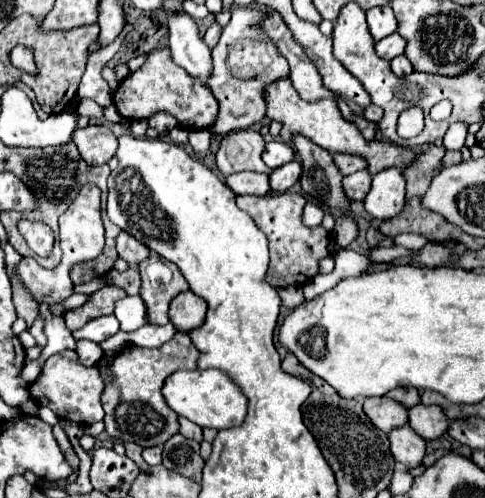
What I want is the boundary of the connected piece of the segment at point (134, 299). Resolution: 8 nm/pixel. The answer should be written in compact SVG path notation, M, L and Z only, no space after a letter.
M125 296L115 306L115 316L121 320L121 330L137 330L147 324L145 304L139 296Z

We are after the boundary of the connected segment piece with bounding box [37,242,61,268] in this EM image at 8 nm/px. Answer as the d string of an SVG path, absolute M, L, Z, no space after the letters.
M55 242L55 248L53 248L53 256L51 258L37 258L37 262L43 268L55 268L61 262L61 246L59 246L59 242Z

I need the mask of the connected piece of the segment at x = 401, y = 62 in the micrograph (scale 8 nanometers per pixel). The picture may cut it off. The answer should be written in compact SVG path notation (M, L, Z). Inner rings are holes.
M397 56L397 58L393 58L391 64L393 64L393 72L395 72L395 76L409 76L409 74L413 72L413 66L411 66L411 62L409 62L405 56Z

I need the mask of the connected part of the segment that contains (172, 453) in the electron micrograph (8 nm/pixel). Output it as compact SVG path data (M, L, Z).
M181 434L169 438L163 448L163 466L195 482L201 482L201 470L205 466L205 460L199 454L199 442L183 438Z

